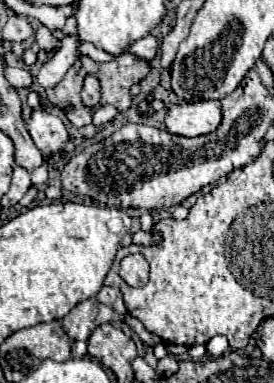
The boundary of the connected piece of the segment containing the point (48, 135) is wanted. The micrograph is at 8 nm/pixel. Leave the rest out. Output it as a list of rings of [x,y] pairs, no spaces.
[[[34,109],[30,113],[30,117],[26,121],[26,129],[28,129],[30,137],[34,139],[36,147],[46,155],[60,151],[64,147],[64,143],[70,139],[70,133],[68,133],[66,125],[62,123],[62,119],[44,109]]]

